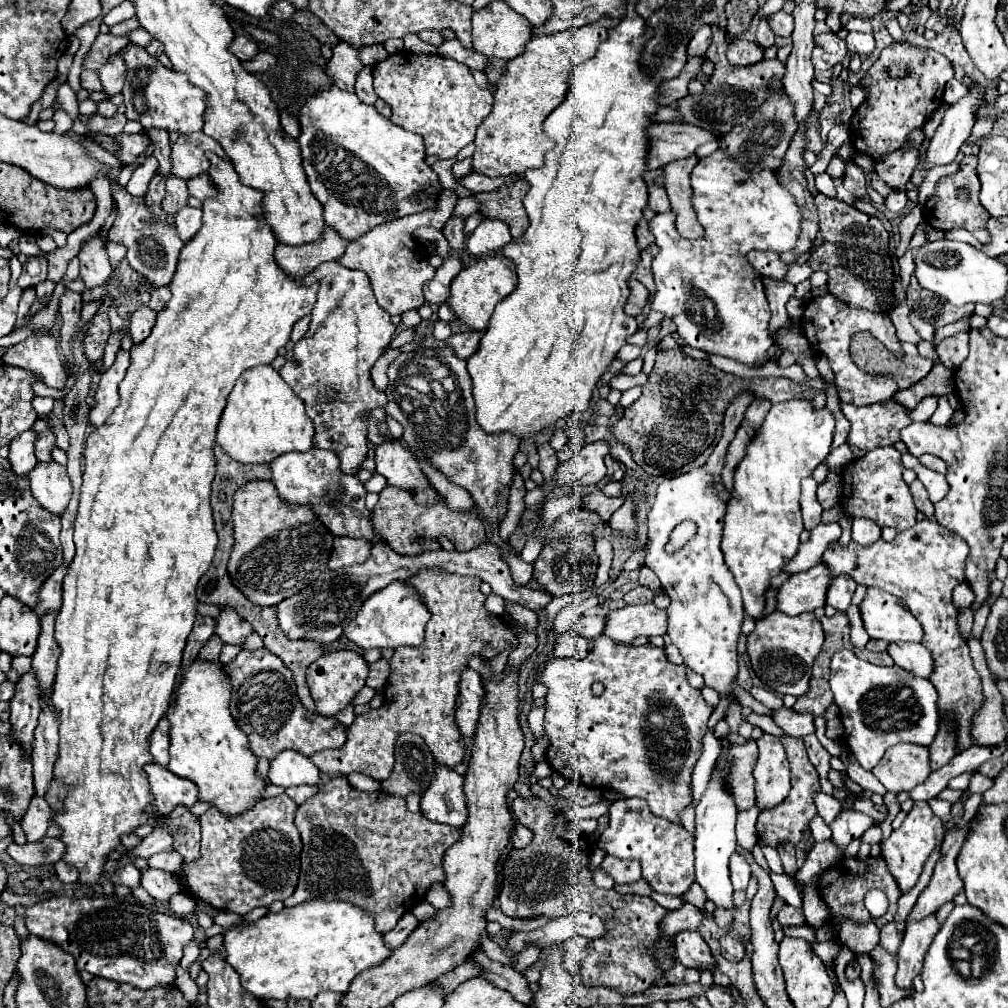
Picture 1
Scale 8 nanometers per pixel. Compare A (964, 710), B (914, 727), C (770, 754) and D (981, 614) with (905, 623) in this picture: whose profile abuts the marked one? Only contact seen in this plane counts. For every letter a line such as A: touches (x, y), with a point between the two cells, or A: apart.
A: touches (904, 605)
B: apart
C: apart
D: apart

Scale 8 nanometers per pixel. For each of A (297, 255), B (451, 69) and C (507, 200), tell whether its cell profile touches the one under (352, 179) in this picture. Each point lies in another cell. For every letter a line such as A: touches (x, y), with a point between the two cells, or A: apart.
A: touches (338, 232)
B: touches (411, 132)
C: apart

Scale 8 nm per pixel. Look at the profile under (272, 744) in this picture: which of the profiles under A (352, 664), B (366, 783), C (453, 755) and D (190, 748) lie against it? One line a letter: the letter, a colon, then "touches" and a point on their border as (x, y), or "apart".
A: touches (324, 715)
B: apart
C: touches (333, 748)
D: touches (233, 717)

